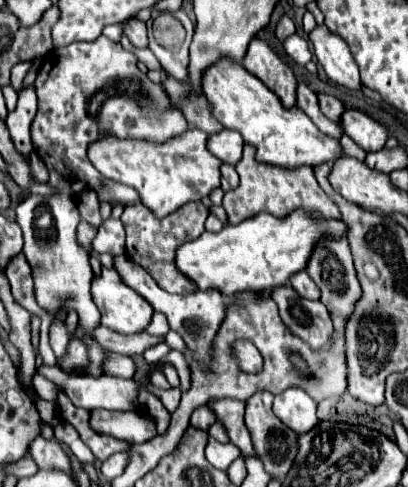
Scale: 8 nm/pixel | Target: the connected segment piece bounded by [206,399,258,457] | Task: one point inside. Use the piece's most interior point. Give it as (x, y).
(230, 412)

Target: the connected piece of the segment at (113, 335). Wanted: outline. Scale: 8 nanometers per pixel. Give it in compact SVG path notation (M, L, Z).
M96 327L90 337L102 345L104 349L108 351L116 351L116 353L122 353L122 355L142 355L144 349L156 345L156 343L162 343L164 337L152 337L148 333L138 333L138 335L122 335L122 333L116 333L116 331L110 331L106 327Z

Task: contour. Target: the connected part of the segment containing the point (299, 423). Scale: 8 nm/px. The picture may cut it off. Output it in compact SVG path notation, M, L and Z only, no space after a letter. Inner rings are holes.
M290 387L284 393L274 397L274 415L292 431L306 433L318 425L316 403L314 399L300 387Z

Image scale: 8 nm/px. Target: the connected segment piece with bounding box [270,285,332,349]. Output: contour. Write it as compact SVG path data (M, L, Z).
M290 285L274 287L270 297L276 301L282 321L294 335L306 341L312 349L328 345L332 335L332 319L320 301L300 297Z

